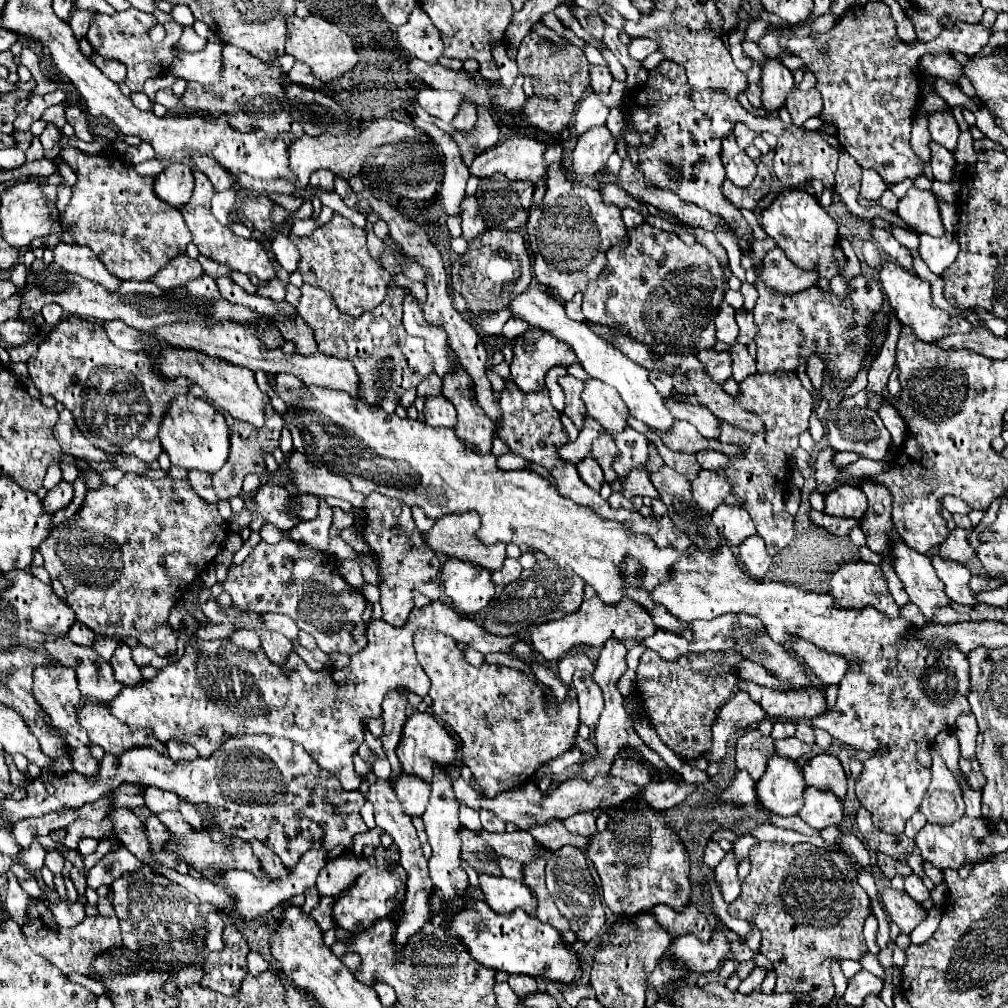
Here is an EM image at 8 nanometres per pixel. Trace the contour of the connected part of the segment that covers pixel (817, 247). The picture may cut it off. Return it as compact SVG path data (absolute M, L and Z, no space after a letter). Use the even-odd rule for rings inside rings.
M783 190L783 192L775 198L775 202L763 212L763 216L761 216L761 226L763 226L763 230L767 232L767 236L771 236L783 252L787 252L787 258L789 258L795 266L799 266L799 268L803 268L803 270L815 268L815 272L819 274L817 284L819 284L821 288L825 288L827 282L829 282L833 276L837 276L837 274L841 272L841 268L847 264L847 256L843 254L843 248L841 248L841 244L839 244L839 228L837 228L837 222L823 210L823 206L817 202L817 198L815 198L813 194L809 194L809 192L805 192L805 190Z

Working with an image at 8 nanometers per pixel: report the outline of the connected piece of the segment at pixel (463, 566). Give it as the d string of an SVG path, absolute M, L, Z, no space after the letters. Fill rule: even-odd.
M447 558L441 568L441 580L445 586L445 594L461 614L479 612L495 594L491 574L477 564L467 564L465 560Z

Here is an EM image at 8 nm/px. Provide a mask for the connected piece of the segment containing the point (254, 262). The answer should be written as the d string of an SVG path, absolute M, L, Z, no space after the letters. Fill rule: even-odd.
M195 170L195 188L193 194L189 198L189 202L183 206L183 216L185 216L185 224L189 226L191 234L193 234L193 244L199 248L199 252L219 264L229 266L233 272L241 272L241 274L255 274L259 280L271 280L275 276L273 266L269 262L267 252L263 250L263 246L253 240L253 238L239 238L237 234L233 234L229 230L229 226L223 226L215 216L211 216L211 198L215 194L211 182L207 180L207 176L203 176L203 172Z

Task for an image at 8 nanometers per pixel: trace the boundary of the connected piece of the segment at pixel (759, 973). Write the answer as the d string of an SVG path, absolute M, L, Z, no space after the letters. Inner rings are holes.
M753 968L753 972L741 982L739 992L741 992L741 994L751 994L753 990L757 990L757 988L761 986L763 978L765 978L765 970L763 970L763 968Z

